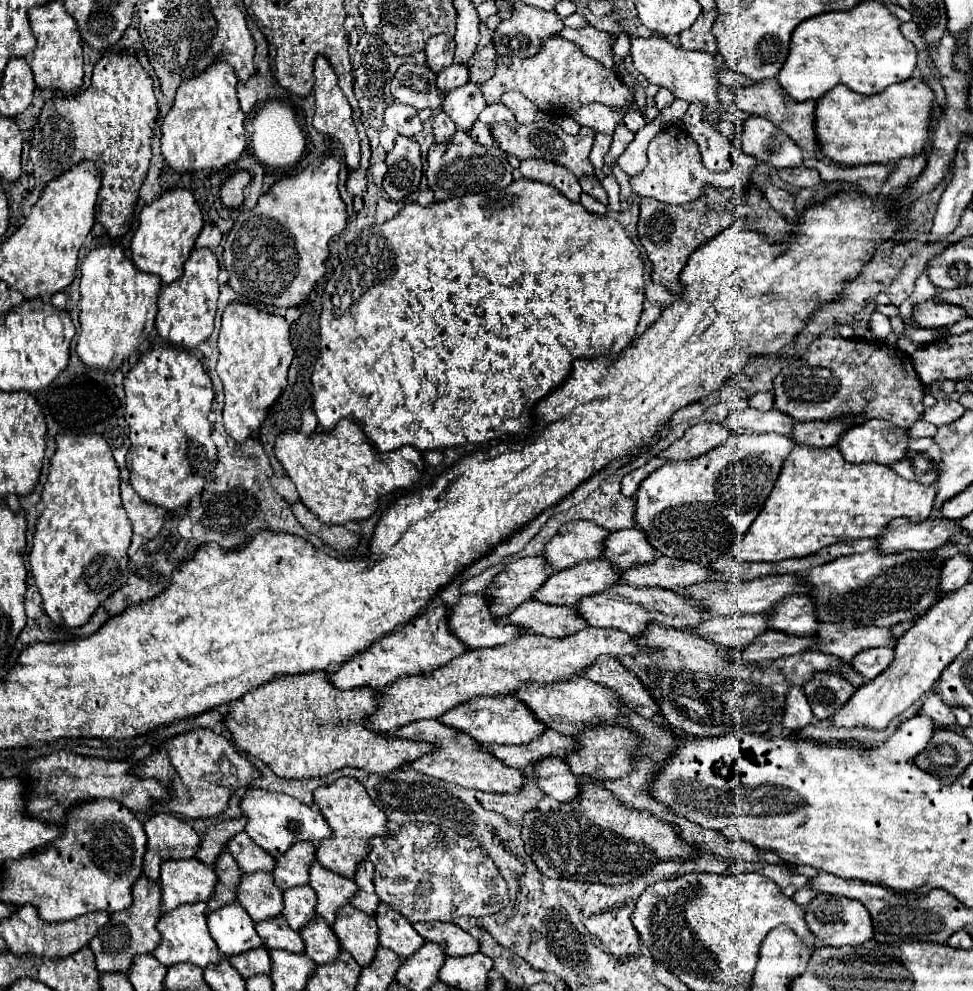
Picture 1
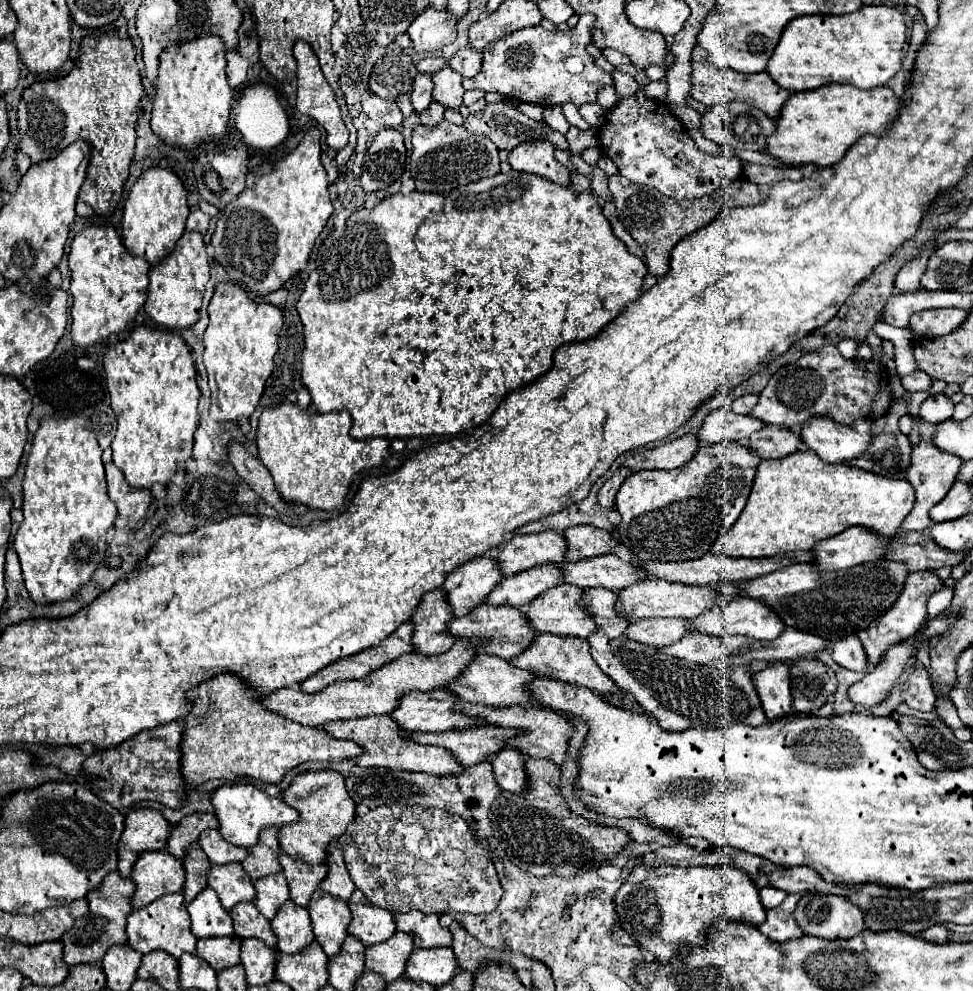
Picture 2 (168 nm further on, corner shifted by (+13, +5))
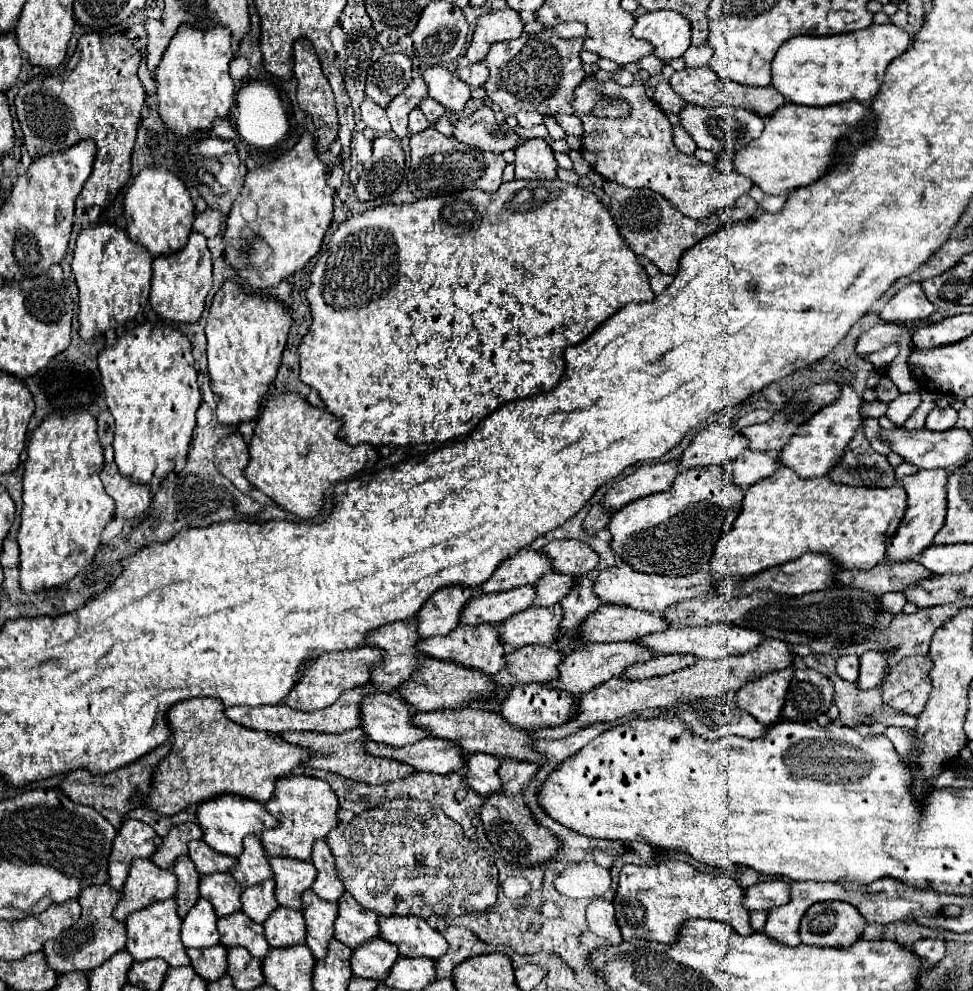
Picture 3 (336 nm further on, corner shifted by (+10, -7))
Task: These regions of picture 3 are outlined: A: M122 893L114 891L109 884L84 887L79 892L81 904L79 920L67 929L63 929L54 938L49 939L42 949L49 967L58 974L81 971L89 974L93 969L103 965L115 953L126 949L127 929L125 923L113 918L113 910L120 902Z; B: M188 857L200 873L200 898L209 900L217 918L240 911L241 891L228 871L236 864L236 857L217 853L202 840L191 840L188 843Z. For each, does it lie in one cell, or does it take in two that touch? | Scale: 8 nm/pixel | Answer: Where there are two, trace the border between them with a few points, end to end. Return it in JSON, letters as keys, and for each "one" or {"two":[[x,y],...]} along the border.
{"A":"one","B":{"two":[[227,872],[211,872],[200,876]]}}

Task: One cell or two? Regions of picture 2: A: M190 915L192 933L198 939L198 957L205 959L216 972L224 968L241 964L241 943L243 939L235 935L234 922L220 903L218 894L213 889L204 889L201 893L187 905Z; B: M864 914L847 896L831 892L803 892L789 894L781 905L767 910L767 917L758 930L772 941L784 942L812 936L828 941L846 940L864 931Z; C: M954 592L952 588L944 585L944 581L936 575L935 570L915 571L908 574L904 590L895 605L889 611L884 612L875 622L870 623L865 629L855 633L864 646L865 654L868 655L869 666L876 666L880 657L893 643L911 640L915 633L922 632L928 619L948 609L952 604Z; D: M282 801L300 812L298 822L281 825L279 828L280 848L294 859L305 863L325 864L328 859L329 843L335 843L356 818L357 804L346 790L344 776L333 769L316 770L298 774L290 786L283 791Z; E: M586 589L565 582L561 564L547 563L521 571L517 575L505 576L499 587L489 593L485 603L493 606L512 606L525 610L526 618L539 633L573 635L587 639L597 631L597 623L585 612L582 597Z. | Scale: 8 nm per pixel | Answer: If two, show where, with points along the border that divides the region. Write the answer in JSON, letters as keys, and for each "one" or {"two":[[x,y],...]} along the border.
{"A":{"two":[[234,934],[216,936],[198,939]]},"B":{"two":[[801,894],[795,904],[792,917],[803,935]]},"C":{"two":[[946,587],[938,590],[927,601],[925,618],[917,631]]},"D":"one","E":{"two":[[564,582],[544,590],[523,608]]}}

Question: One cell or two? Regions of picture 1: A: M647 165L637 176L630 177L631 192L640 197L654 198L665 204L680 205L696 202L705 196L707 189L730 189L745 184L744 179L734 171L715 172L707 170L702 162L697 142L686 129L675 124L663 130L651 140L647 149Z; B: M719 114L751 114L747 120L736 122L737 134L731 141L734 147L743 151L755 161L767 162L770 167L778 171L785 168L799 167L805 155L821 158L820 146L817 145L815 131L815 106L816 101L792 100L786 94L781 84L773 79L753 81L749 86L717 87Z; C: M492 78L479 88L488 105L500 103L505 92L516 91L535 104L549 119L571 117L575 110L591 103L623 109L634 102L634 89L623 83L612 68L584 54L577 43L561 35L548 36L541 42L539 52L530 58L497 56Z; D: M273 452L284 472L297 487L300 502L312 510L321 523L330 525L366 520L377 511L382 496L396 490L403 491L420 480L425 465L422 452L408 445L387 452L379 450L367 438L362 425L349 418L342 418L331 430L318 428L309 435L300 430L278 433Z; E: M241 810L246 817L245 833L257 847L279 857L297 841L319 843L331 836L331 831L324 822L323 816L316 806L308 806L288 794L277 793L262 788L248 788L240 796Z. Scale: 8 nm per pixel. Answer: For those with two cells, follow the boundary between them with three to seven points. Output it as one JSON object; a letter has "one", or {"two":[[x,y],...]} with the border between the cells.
{"A":"one","B":{"two":[[750,116],[763,115],[766,117],[806,154]]},"C":"one","D":"one","E":"one"}

